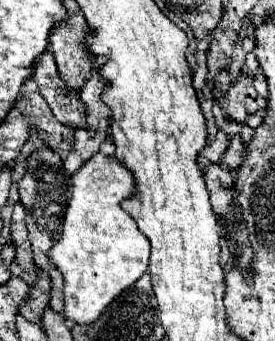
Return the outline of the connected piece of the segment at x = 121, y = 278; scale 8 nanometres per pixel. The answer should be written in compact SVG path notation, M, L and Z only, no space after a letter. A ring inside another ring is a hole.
M97 153L85 161L71 179L73 195L65 211L61 239L51 247L49 257L65 281L63 317L77 325L91 325L123 289L133 285L147 271L151 245L137 229L135 219L121 207L121 201L135 191L135 179L129 169Z

